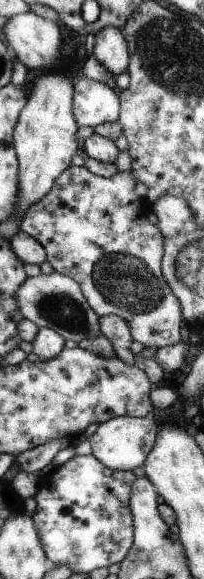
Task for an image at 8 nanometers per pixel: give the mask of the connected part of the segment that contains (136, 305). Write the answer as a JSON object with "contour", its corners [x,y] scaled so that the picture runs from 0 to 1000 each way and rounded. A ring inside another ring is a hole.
{"contour":[[[348,287],[343,292],[324,292],[289,304],[250,332],[206,342],[206,345],[172,349],[172,352],[132,363],[132,368],[113,373],[98,397],[162,408],[216,427],[216,432],[230,435],[230,449],[255,458],[265,468],[343,478],[392,492],[431,525],[485,547],[569,544],[574,547],[603,549],[632,560],[647,587],[686,591],[706,599],[735,601],[735,598],[755,598],[755,601],[789,603],[794,599],[838,599],[863,592],[882,592],[882,584],[892,584],[892,577],[882,577],[882,573],[892,573],[892,525],[873,511],[824,497],[824,491],[794,491],[794,494],[784,494],[794,501],[775,501],[775,477],[794,477],[799,468],[799,402],[789,397],[775,397],[775,389],[755,390],[755,387],[725,383],[716,370],[696,370],[711,345],[696,345],[696,340],[657,332],[667,313],[647,295],[578,294],[549,304],[500,307],[490,302],[451,301],[417,287]]]}

